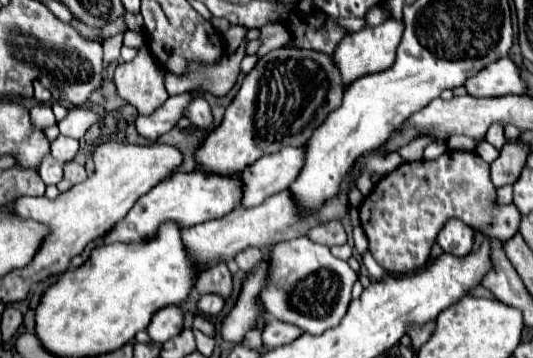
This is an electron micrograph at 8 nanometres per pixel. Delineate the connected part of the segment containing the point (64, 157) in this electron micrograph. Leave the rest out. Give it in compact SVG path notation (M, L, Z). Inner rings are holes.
M58 136L54 142L52 142L52 156L60 162L60 164L66 164L70 160L74 160L79 149L79 141L74 138L68 138L68 136Z

